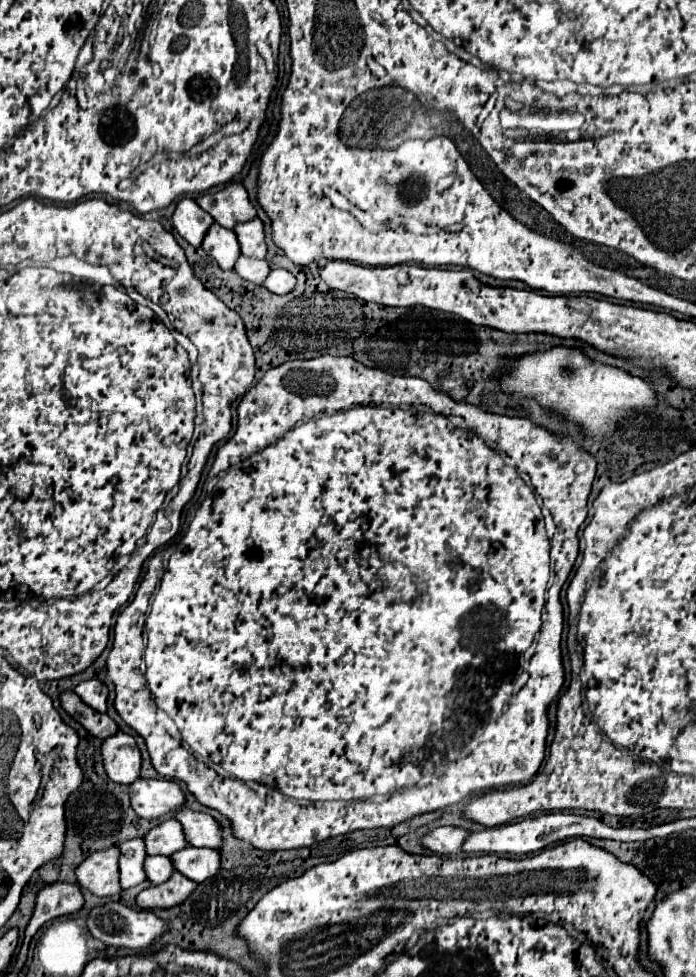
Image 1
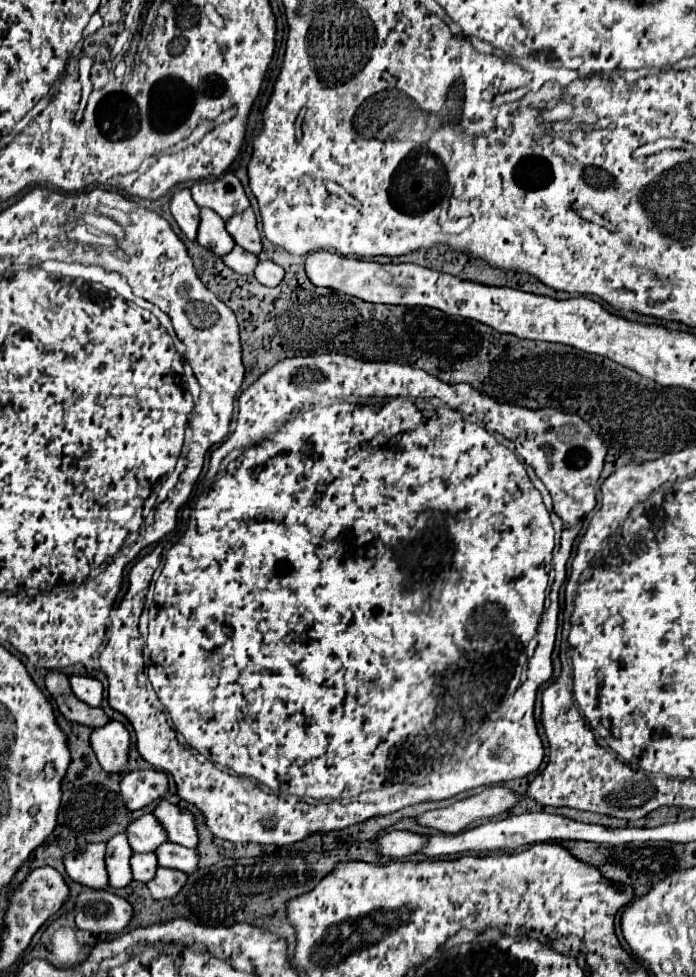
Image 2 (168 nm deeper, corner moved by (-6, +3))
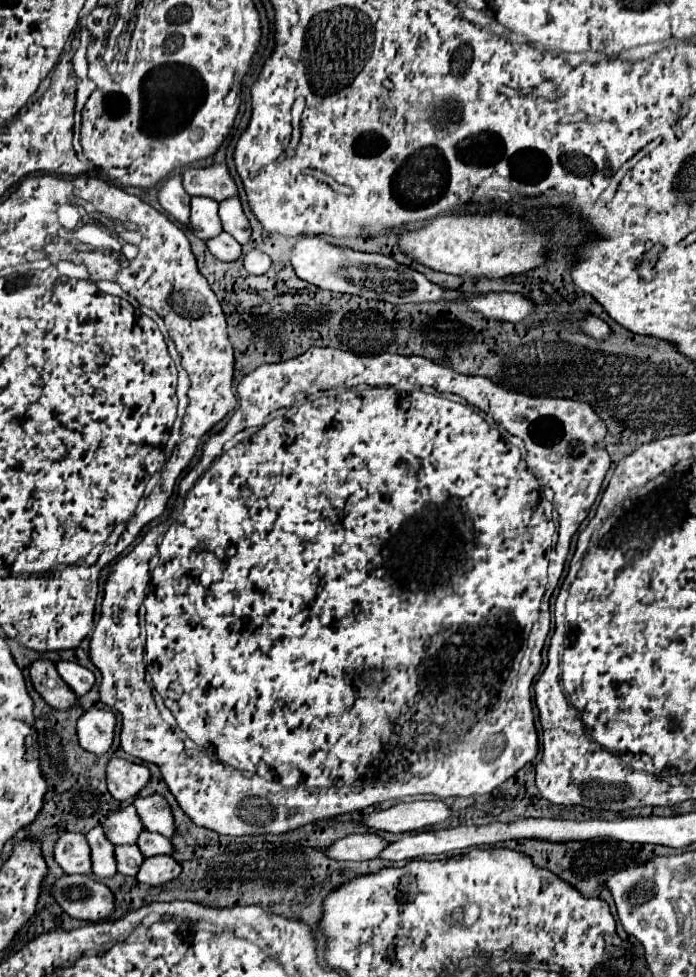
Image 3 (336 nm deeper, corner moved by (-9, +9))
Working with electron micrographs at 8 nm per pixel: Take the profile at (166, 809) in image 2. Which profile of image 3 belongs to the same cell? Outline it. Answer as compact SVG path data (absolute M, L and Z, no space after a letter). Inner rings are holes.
M150 795L150 797L136 797L134 803L136 813L144 825L146 831L156 831L164 837L170 837L174 827L172 827L172 813L168 811L168 803L160 795Z

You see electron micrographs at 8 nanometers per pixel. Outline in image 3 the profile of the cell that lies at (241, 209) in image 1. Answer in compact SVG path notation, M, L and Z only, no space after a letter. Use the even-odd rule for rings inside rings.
M212 163L202 169L186 169L184 173L184 189L190 197L210 197L214 201L236 197L238 189L232 181L228 167L224 163Z

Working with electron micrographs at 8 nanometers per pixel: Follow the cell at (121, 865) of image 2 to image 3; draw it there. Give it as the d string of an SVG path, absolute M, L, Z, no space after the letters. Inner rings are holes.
M94 827L86 833L86 841L90 847L90 859L92 859L92 873L100 879L116 875L116 861L112 859L112 843L104 839L102 827Z

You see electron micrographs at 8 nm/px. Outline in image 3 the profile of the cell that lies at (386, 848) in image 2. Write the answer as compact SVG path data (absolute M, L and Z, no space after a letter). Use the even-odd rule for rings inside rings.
M378 833L348 835L344 839L334 841L330 847L324 849L324 853L334 861L366 861L374 859L386 845L388 843L380 839Z

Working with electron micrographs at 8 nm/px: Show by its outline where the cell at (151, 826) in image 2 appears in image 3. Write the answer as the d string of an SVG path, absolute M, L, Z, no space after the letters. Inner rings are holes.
M132 805L110 813L102 821L102 829L104 829L106 839L114 845L136 843L136 835L144 831L144 827L140 827L140 819L136 819L136 809Z

